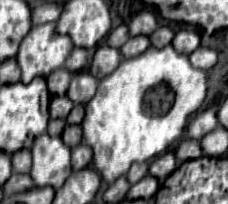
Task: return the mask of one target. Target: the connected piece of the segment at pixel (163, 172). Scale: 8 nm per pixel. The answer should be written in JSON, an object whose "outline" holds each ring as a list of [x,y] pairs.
{"outline":[[[165,152],[165,154],[161,154],[159,158],[155,158],[155,160],[151,162],[149,174],[155,176],[155,178],[159,178],[159,180],[163,180],[163,178],[167,178],[175,168],[177,168],[177,158],[175,158],[175,154],[173,154],[173,152]]]}

